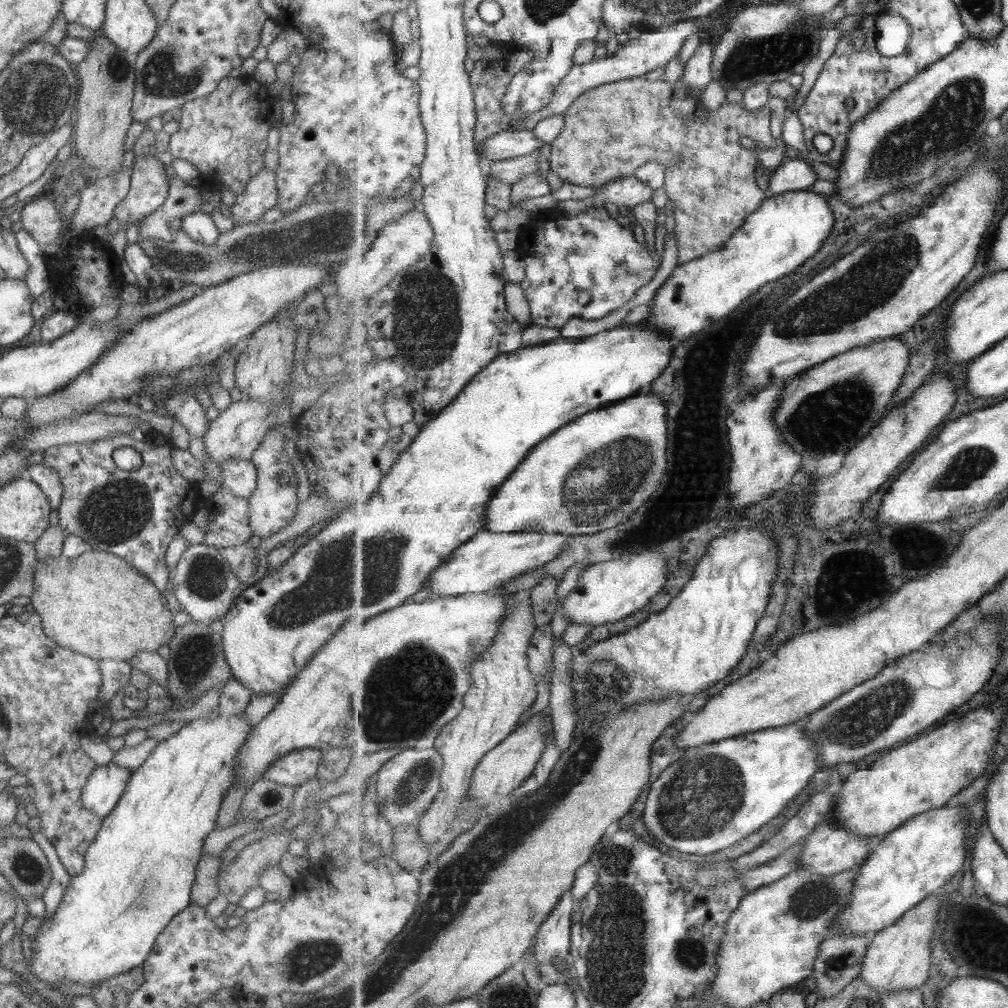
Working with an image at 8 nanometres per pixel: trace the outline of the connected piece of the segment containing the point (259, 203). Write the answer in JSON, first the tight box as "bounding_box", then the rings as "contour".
{"bounding_box":[229,165,277,225],"contour":[[[264,165],[245,185],[243,192],[235,197],[235,203],[229,206],[232,222],[243,225],[261,220],[262,214],[276,206],[277,188],[274,172]]]}

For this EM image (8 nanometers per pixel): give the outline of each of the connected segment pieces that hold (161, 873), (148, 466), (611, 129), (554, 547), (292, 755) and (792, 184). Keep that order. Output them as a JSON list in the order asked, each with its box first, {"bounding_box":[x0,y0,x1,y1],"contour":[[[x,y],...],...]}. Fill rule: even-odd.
[{"bounding_box":[29,712,253,987],"contour":[[[245,712],[235,716],[216,715],[206,721],[202,718],[187,721],[177,733],[169,735],[160,741],[143,763],[135,770],[131,771],[124,790],[107,816],[102,820],[102,825],[97,831],[95,838],[87,847],[84,854],[83,870],[73,877],[70,877],[61,902],[55,909],[53,915],[37,928],[34,940],[31,942],[31,964],[29,964],[29,978],[34,982],[44,982],[45,984],[54,983],[79,983],[90,987],[91,984],[99,984],[107,980],[125,974],[133,968],[140,967],[142,962],[147,959],[155,938],[164,930],[165,926],[190,904],[190,888],[195,880],[195,869],[197,861],[201,858],[204,840],[211,830],[215,829],[215,819],[219,812],[221,799],[227,794],[231,784],[235,782],[234,766],[236,765],[236,752],[240,749],[240,744],[244,743],[246,736],[253,726],[249,727],[244,719]]]},{"bounding_box":[42,434,201,592],"contour":[[[121,434],[111,438],[101,438],[81,442],[81,444],[61,444],[49,446],[43,452],[42,464],[57,472],[61,481],[62,498],[58,507],[58,525],[65,535],[77,535],[91,549],[114,554],[133,567],[137,573],[147,577],[160,592],[165,592],[168,572],[164,561],[167,544],[173,534],[177,534],[183,522],[189,522],[201,504],[197,486],[183,478],[173,469],[171,450],[175,448],[171,442],[161,436],[161,442],[144,442],[139,435]],[[121,446],[130,446],[141,455],[143,464],[135,472],[125,472],[115,466],[111,458],[112,452]]]},{"bounding_box":[549,75,776,265],"contour":[[[684,75],[675,82],[663,81],[663,77],[649,81],[641,76],[593,88],[585,92],[564,115],[565,128],[552,142],[549,156],[551,170],[562,180],[596,188],[613,179],[633,177],[639,165],[649,160],[667,164],[663,186],[675,206],[674,237],[679,249],[679,265],[697,260],[708,252],[721,250],[725,242],[733,238],[736,230],[745,224],[747,217],[764,204],[768,199],[766,192],[749,180],[749,176],[755,174],[755,168],[759,168],[755,147],[759,150],[776,147],[775,138],[771,134],[771,110],[767,106],[752,112],[743,103],[727,102],[719,110],[709,110],[703,103],[703,96],[689,95],[689,92],[695,91],[687,85]]]},{"bounding_box":[428,530,571,597],"contour":[[[480,530],[433,572],[428,586],[434,597],[477,594],[499,589],[505,582],[551,562],[569,542],[571,535],[551,532],[495,533]]]},{"bounding_box":[265,748,321,787],"contour":[[[320,748],[291,750],[270,764],[265,776],[277,784],[298,787],[315,778],[321,753]]]},{"bounding_box":[765,155,819,197],"contour":[[[789,155],[770,174],[765,174],[765,187],[770,197],[793,190],[808,190],[819,179],[813,167],[803,159]]]}]

